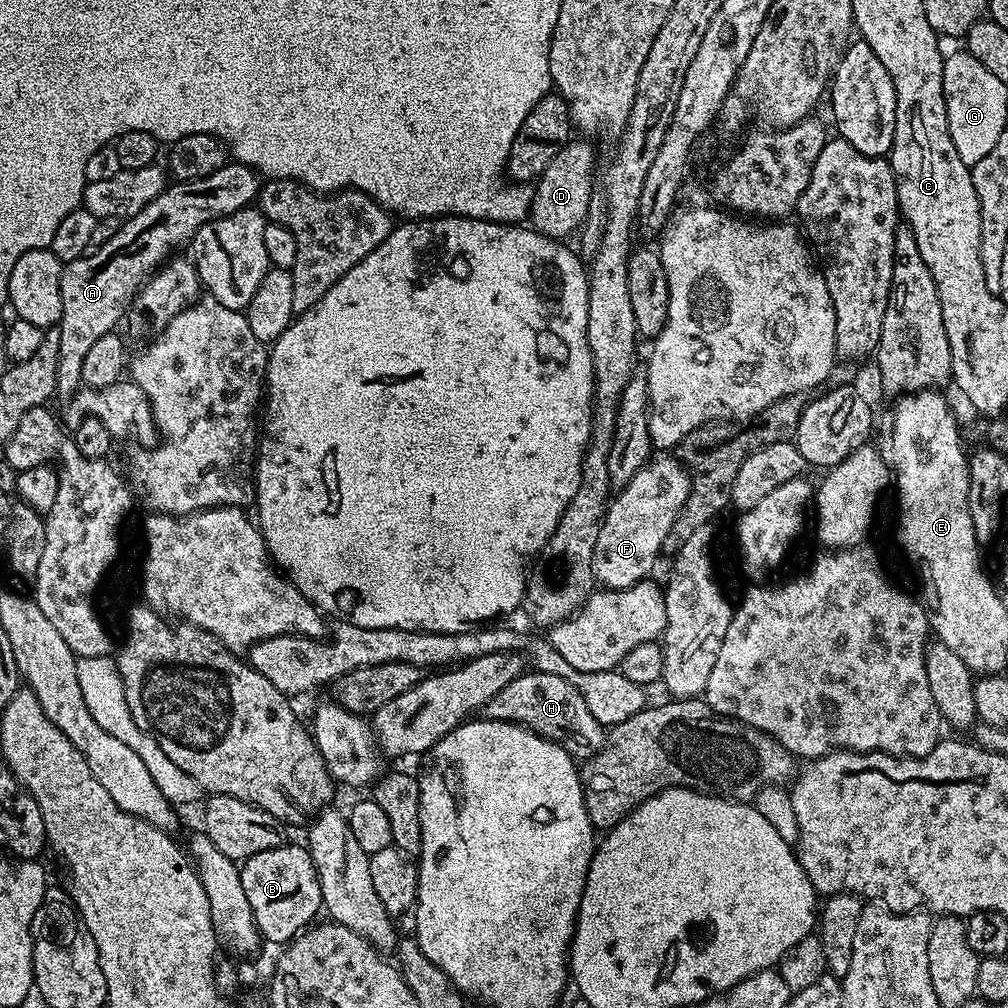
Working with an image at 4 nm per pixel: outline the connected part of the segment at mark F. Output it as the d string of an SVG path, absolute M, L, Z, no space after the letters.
M671 455L661 456L664 456L661 460L649 459L644 468L615 493L604 513L598 542L594 542L592 575L604 583L601 585L605 589L629 588L653 575L656 555L662 552L666 538L677 527L688 504L688 495L692 492L689 469L679 459L671 460L668 457Z

